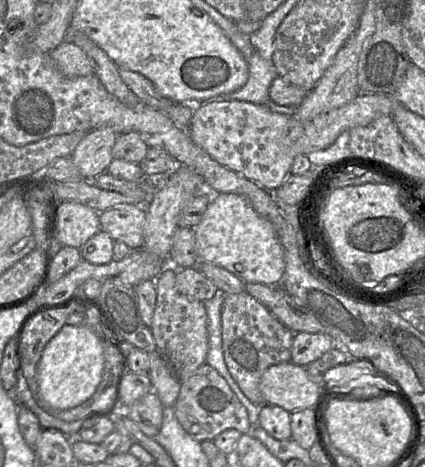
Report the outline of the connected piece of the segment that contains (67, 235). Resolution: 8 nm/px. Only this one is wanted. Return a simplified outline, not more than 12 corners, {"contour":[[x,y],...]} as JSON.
{"contour":[[60,202],[51,230],[63,246],[80,249],[101,230],[99,213]]}

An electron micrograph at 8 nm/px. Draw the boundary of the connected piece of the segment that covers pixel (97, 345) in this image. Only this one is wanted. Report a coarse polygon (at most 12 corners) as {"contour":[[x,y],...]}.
{"contour":[[65,324],[37,366],[51,410],[88,400],[102,379],[103,343]]}

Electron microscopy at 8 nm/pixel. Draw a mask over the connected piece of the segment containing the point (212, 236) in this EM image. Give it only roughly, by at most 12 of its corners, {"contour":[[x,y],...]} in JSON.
{"contour":[[238,194],[210,200],[199,260],[244,283],[279,285],[273,225]]}

